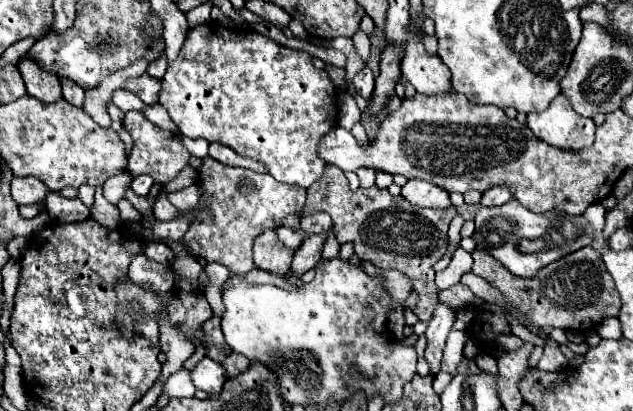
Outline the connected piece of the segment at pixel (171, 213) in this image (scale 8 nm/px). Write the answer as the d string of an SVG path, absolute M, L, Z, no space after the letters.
M162 192L160 196L158 196L158 200L156 200L156 204L154 204L154 216L156 216L156 220L160 220L160 222L166 222L166 220L174 220L178 214L176 214L178 210L166 200L166 194Z

